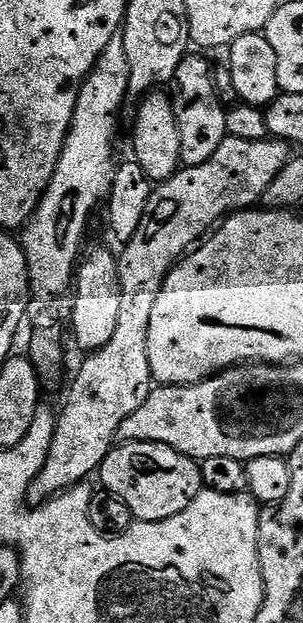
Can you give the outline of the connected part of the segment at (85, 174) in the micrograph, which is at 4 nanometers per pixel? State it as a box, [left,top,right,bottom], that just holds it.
[22,45,129,299]

